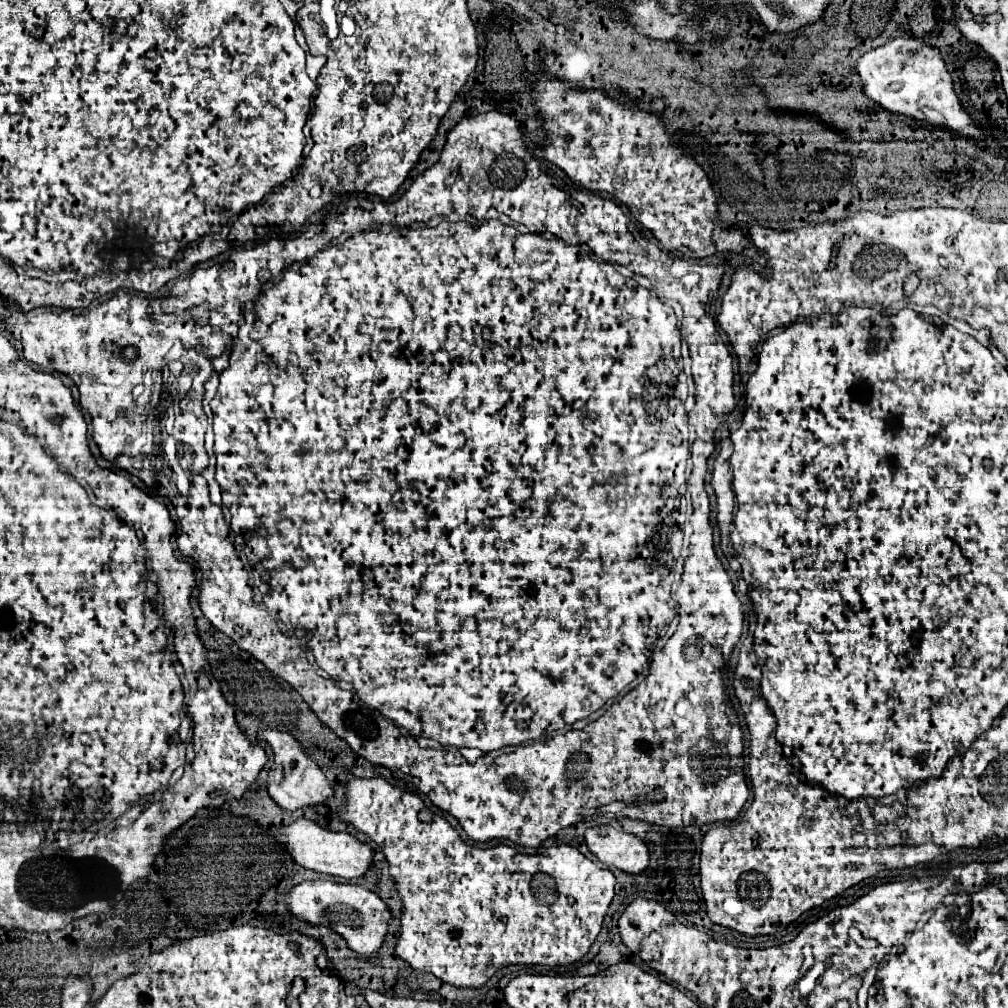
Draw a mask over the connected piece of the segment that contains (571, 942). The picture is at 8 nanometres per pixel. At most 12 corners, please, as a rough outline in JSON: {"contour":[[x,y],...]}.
{"contour":[[346,772],[332,814],[402,900],[396,954],[462,988],[564,966],[616,878],[578,848],[482,850]]}

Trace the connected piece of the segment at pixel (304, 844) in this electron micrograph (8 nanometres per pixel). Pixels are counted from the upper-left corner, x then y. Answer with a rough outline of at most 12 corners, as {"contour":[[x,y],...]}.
{"contour":[[298,818],[278,834],[294,862],[360,878],[372,848]]}

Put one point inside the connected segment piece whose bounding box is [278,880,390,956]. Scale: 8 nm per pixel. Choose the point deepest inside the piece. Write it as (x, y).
(359, 916)

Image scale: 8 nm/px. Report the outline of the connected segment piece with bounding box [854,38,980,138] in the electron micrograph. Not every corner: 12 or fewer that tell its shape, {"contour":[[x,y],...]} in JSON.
{"contour":[[894,38],[854,72],[884,110],[980,130],[962,110],[938,48]]}

